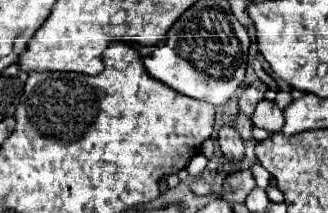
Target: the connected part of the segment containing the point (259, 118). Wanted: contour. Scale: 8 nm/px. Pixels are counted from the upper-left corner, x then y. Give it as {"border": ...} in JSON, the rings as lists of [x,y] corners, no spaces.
{"border":[[[261,101],[257,105],[257,109],[253,111],[251,115],[251,123],[253,127],[261,127],[269,133],[277,133],[281,123],[283,123],[283,115],[281,115],[281,109],[277,107],[275,101]]]}

